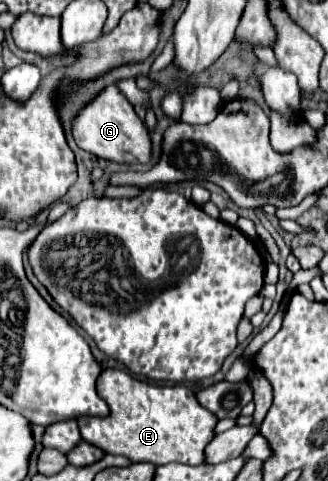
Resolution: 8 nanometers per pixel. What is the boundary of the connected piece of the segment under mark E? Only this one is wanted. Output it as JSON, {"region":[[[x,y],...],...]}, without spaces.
{"region":[[[104,369],[98,375],[96,381],[98,395],[108,403],[110,413],[106,417],[78,417],[78,427],[82,429],[82,439],[100,447],[104,453],[112,455],[126,455],[132,459],[132,463],[154,463],[154,465],[166,465],[166,463],[184,463],[184,465],[202,465],[204,463],[204,447],[214,437],[216,417],[206,411],[198,401],[196,395],[182,387],[182,385],[166,385],[158,387],[146,381],[140,381],[126,371],[120,369]]]}

